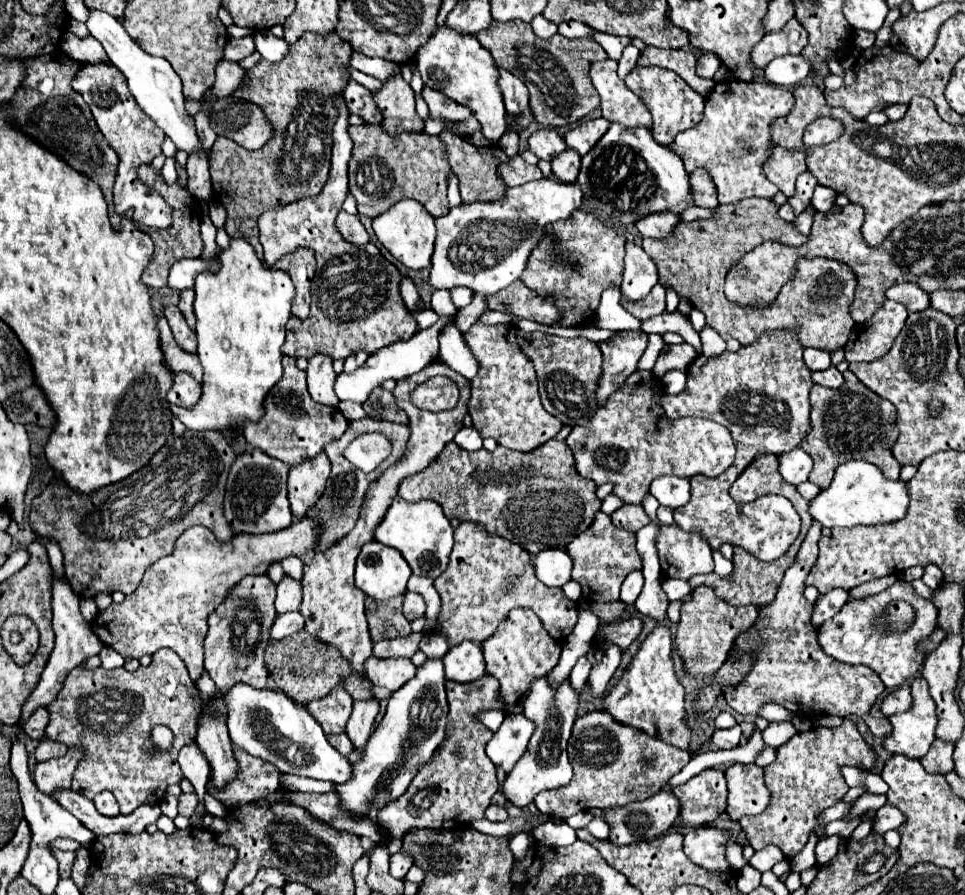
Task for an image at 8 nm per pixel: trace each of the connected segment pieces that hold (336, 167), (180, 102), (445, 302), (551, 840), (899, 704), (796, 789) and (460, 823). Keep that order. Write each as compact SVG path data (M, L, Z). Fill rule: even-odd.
M335 94L333 104L339 114L333 126L331 172L323 192L315 198L301 198L285 204L283 208L265 212L259 218L259 232L267 266L275 266L281 256L299 246L313 248L317 256L317 274L311 284L311 314L305 320L289 318L287 338L281 346L281 352L293 358L311 358L319 352L331 356L333 360L347 358L359 350L373 354L387 344L411 338L419 330L417 320L401 298L399 284L403 274L395 268L395 264L391 264L375 244L369 242L365 246L355 246L343 240L335 228L335 216L341 210L347 194L347 162L351 156L353 140L347 132L349 108L343 96Z
M89 12L85 26L91 32L91 36L95 36L103 44L109 60L125 74L131 94L135 96L141 110L145 114L149 114L155 120L155 124L159 124L159 128L163 128L163 132L175 142L177 150L183 150L187 154L205 152L209 156L209 150L203 150L201 138L195 132L193 116L189 116L185 110L185 98L181 94L181 78L173 72L173 66L165 58L155 58L155 56L149 56L147 52L143 52L131 40L131 36L123 28L121 20L107 16L107 12Z
M435 290L433 298L431 298L431 308L439 316L453 316L457 312L457 308L453 306L453 302L449 298L449 290Z
M553 820L553 824L549 824L549 828L535 828L533 838L539 840L539 844L547 844L549 848L557 848L557 846L573 844L577 840L577 834L567 822Z
M899 686L895 688L889 696L885 696L885 700L881 702L881 712L889 718L893 714L905 712L911 706L911 692L909 686Z
M845 718L837 728L815 726L815 730L797 732L777 750L777 760L765 768L765 784L771 792L771 804L761 816L743 816L739 820L749 844L755 850L775 844L783 850L785 858L793 858L807 844L811 830L817 830L819 836L823 834L823 828L817 826L819 812L837 804L847 792L841 768L863 766L873 770L877 762L877 752L863 740L851 718Z
M485 674L475 682L447 682L445 686L449 700L449 722L443 744L435 750L435 756L419 770L411 782L411 788L407 788L401 798L389 802L377 814L379 824L391 832L391 842L399 840L411 828L467 828L469 822L485 816L493 794L499 790L495 766L485 754L485 746L493 732L489 732L489 728L485 728L475 716L475 712L507 708L499 696L499 680L495 680L491 674Z

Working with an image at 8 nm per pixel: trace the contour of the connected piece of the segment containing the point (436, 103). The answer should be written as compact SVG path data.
M423 88L423 98L429 106L429 112L433 118L447 118L447 120L467 120L471 118L471 110L463 108L463 104L455 104L455 100L447 100L447 96L431 90L431 88Z

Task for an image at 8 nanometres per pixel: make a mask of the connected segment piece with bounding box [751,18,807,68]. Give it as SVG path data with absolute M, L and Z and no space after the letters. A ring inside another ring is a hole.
M793 18L785 24L783 30L771 32L761 38L751 50L751 64L755 68L765 68L773 58L787 56L787 54L799 54L803 46L807 44L807 32L801 28L801 24ZM789 32L801 32L799 36L791 36Z

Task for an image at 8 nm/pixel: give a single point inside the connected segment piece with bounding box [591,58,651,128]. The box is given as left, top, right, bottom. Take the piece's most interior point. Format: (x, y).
(618, 103)

